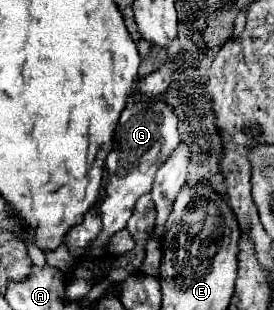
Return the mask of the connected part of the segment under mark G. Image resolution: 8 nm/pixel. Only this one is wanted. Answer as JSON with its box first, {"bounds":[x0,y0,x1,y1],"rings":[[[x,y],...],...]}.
{"bounds":[87,100,179,258],"rings":[[[141,100],[129,102],[127,108],[121,112],[121,118],[115,128],[113,136],[113,150],[107,156],[107,170],[109,170],[109,186],[107,186],[107,200],[99,206],[99,214],[103,218],[103,230],[97,240],[87,250],[87,256],[97,258],[103,254],[109,238],[125,228],[127,220],[131,218],[133,206],[139,196],[147,194],[153,184],[153,176],[157,168],[167,160],[171,150],[179,144],[177,132],[179,118],[173,106],[163,106],[163,100]]]}

